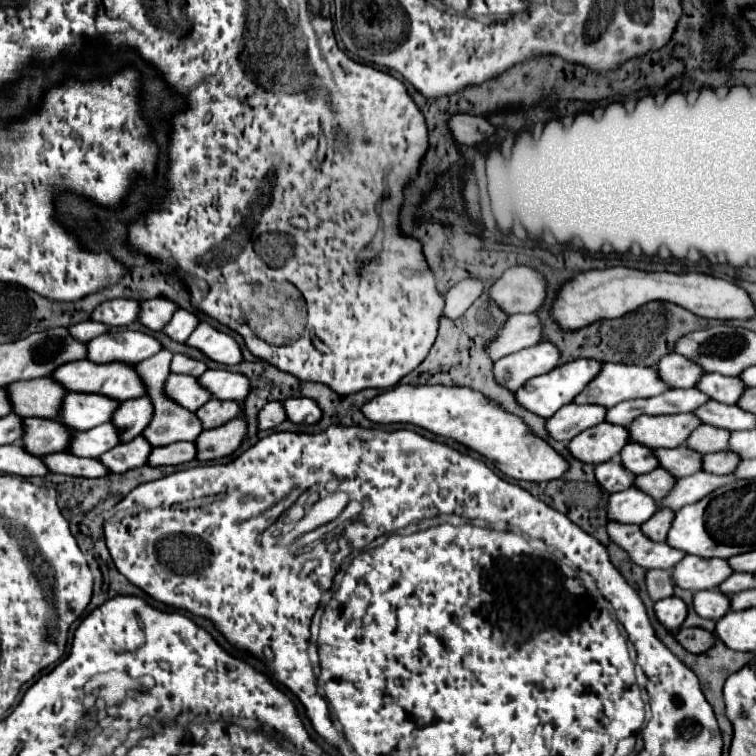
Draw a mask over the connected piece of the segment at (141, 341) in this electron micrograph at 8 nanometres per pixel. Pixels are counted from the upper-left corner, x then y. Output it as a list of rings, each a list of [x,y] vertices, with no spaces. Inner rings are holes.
[[[127,329],[99,335],[97,339],[91,339],[87,347],[89,355],[85,359],[93,363],[113,363],[113,359],[121,359],[121,363],[137,365],[139,361],[161,351],[159,341],[155,341],[151,335]]]

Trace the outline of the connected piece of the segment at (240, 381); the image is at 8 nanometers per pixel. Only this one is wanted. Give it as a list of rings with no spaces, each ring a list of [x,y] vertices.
[[[207,369],[205,375],[197,379],[197,383],[201,383],[201,387],[205,387],[211,393],[211,397],[221,401],[231,399],[241,403],[249,393],[249,379],[241,373],[231,373],[231,371]]]

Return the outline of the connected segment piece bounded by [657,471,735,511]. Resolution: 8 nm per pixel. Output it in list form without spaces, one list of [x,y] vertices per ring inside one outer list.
[[[697,471],[695,475],[689,477],[681,477],[675,481],[673,491],[669,491],[669,495],[657,503],[659,509],[671,509],[671,511],[679,511],[681,507],[689,505],[689,503],[697,503],[699,499],[703,499],[705,495],[709,495],[711,491],[715,491],[717,487],[735,481],[735,475],[711,475],[705,471]]]

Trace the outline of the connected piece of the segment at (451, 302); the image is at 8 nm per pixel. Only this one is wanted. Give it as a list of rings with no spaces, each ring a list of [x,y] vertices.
[[[463,279],[455,287],[451,287],[445,293],[445,307],[443,307],[443,317],[447,319],[457,319],[461,317],[469,305],[481,297],[483,293],[483,281],[481,279]]]

